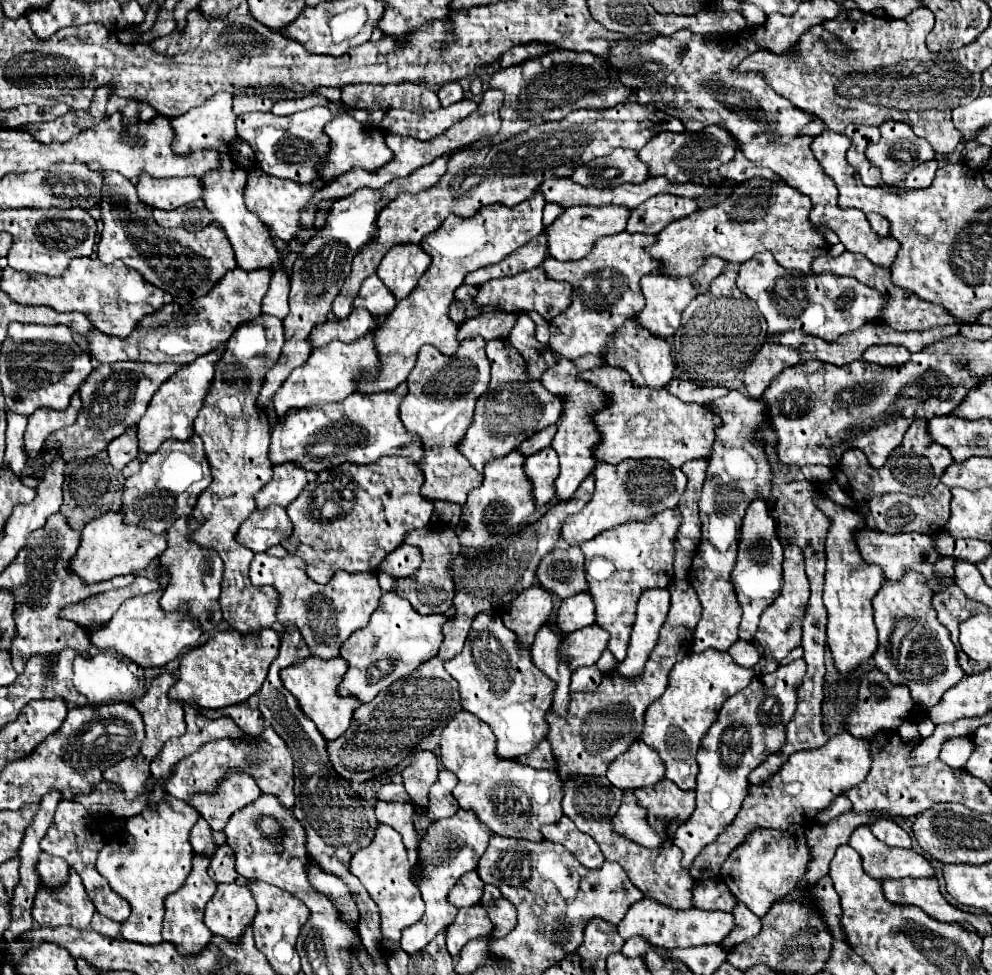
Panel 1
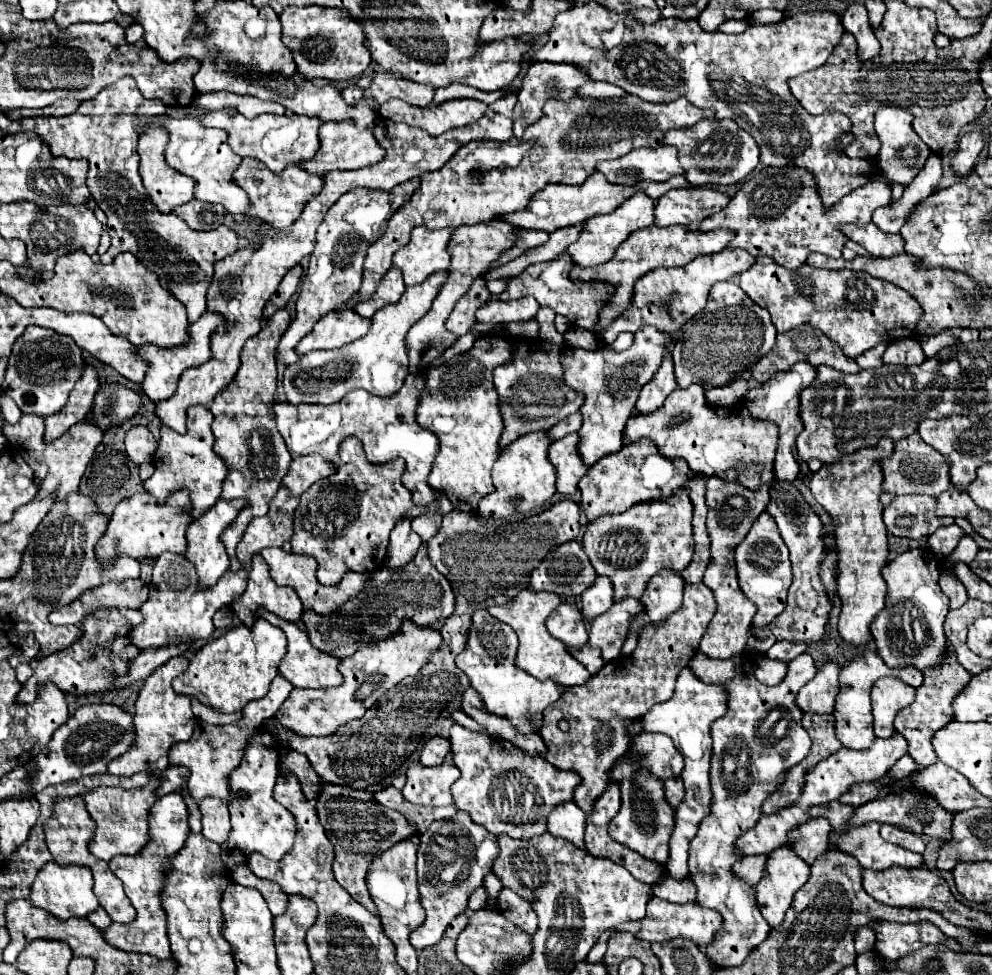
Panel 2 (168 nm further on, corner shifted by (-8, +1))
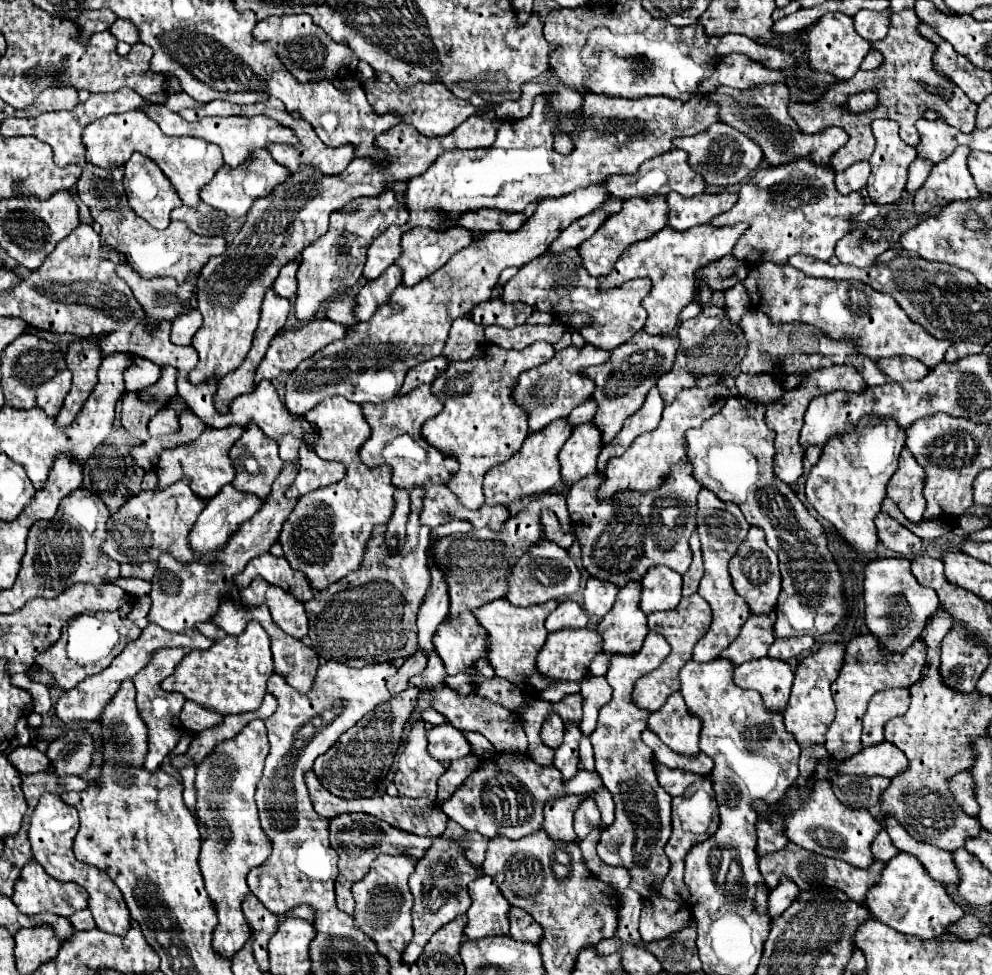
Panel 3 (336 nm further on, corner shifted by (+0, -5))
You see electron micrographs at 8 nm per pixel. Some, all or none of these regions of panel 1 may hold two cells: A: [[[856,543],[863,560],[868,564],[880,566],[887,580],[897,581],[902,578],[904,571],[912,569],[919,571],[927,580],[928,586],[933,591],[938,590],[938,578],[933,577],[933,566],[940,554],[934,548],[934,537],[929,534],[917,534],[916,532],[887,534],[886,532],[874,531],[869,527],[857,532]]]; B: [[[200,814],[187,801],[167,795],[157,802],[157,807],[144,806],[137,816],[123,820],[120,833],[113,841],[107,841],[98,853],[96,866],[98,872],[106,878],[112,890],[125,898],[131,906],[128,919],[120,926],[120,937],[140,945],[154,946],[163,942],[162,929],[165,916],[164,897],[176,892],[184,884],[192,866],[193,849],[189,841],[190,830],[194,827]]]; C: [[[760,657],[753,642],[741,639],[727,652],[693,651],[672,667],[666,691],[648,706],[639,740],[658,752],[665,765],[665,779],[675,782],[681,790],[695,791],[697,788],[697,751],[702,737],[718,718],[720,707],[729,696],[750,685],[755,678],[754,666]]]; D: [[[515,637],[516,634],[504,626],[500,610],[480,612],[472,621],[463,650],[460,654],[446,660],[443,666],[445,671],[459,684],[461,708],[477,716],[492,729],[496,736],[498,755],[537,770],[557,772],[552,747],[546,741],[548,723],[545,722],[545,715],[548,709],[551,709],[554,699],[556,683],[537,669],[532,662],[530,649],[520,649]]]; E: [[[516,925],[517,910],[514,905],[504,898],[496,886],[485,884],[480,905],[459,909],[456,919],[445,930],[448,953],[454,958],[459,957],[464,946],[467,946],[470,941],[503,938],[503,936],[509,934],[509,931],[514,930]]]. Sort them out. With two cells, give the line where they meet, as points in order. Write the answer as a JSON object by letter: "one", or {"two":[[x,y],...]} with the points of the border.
{"A":"one","B":"one","C":{"two":[[727,651],[739,665],[752,669]]},"D":{"two":[[545,739],[542,739],[527,752],[522,753],[515,759]]},"E":{"two":[[480,905],[487,913],[493,926],[493,937]]}}

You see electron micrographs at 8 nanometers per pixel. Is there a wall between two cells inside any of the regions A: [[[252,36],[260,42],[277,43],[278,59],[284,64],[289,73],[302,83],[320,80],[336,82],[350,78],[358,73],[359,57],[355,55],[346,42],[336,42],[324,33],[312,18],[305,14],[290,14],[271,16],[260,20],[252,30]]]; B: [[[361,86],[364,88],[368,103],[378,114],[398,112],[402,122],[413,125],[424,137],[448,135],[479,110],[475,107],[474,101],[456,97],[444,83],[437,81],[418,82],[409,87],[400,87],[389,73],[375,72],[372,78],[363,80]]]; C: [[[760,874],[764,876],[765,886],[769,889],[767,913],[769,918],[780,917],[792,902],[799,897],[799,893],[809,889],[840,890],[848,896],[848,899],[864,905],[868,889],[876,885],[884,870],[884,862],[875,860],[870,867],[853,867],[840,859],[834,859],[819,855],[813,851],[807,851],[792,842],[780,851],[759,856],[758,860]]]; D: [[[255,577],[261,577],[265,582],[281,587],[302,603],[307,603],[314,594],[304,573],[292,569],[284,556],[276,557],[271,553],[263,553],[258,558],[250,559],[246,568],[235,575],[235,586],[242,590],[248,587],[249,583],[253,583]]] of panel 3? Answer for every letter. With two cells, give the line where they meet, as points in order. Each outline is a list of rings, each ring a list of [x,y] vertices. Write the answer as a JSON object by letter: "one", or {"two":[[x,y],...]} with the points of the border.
{"A":"one","B":"one","C":{"two":[[769,890],[783,878],[787,877],[801,891]]},"D":"one"}

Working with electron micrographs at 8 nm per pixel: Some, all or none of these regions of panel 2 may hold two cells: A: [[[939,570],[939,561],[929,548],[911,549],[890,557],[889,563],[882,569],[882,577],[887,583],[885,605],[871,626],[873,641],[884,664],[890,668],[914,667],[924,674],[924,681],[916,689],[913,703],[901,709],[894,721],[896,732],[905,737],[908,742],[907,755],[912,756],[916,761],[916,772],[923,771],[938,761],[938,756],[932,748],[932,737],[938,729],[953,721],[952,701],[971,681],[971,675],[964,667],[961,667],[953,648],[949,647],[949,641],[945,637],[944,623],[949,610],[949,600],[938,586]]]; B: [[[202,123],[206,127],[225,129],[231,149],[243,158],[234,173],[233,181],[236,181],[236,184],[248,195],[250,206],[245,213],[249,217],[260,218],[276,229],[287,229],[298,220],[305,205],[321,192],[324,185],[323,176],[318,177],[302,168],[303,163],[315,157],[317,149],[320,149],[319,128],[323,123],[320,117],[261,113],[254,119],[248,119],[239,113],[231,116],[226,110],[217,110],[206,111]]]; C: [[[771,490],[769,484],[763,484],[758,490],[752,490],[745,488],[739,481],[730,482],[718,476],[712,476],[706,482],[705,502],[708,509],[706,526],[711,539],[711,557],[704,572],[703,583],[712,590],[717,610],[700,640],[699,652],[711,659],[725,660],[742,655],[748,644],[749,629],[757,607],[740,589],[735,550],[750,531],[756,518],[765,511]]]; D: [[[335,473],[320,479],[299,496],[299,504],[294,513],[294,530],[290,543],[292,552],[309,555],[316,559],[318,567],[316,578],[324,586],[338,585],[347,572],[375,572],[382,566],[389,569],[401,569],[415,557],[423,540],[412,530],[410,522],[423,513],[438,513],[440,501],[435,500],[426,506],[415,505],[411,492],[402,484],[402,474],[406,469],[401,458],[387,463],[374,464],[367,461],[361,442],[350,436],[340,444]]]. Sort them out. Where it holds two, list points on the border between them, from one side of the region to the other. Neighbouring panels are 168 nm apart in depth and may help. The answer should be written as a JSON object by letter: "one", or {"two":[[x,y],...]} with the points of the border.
{"A":{"two":[[948,647],[945,649],[944,657],[937,665],[923,672]]},"B":{"two":[[243,158],[256,158],[274,172],[280,172],[288,164],[296,164],[301,167]]},"C":"one","D":{"two":[[410,520],[406,517],[402,518],[389,532],[389,542],[384,560],[385,565]]}}

